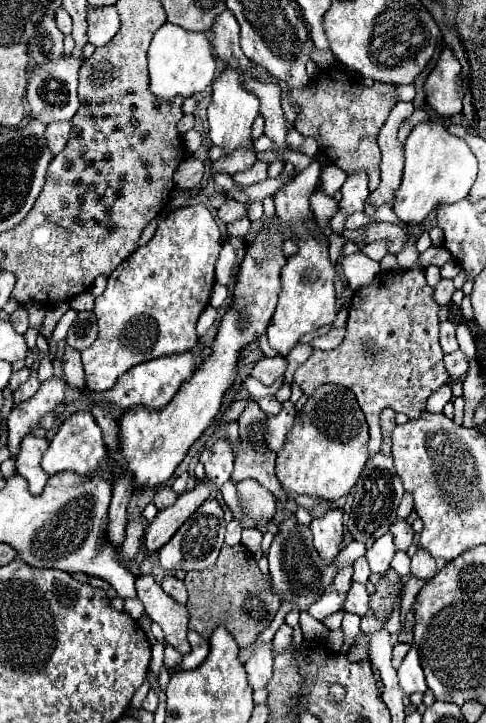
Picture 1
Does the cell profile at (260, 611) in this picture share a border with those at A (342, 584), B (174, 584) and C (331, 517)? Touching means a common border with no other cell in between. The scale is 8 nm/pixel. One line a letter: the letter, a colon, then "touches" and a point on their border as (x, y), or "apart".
A: apart
B: touches (187, 591)
C: apart

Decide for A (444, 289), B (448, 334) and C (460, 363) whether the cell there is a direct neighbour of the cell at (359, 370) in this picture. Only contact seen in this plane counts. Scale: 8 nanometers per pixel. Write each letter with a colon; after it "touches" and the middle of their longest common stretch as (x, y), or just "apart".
A: touches (435, 299)
B: touches (438, 339)
C: touches (446, 368)

